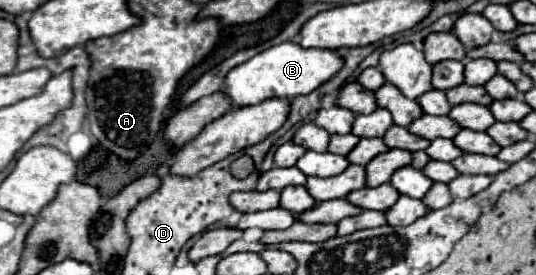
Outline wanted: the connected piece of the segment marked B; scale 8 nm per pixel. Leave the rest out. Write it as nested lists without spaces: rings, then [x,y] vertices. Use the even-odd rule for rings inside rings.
[[[298,43],[274,45],[252,59],[232,67],[224,79],[224,95],[232,101],[232,107],[256,105],[272,97],[292,99],[298,95],[308,95],[326,83],[342,67],[342,57],[338,51],[330,49],[302,49]]]

